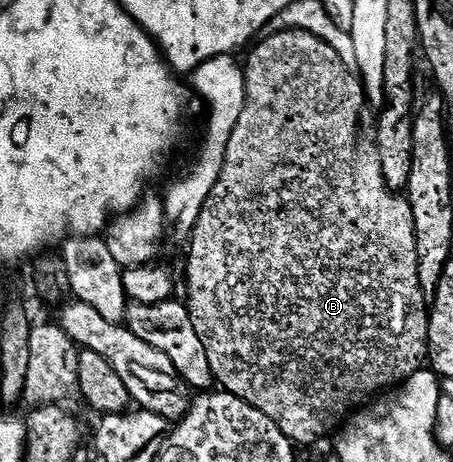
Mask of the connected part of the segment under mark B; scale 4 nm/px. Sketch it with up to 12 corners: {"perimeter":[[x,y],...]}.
{"perimeter":[[247,52],[190,231],[213,380],[293,445],[421,370],[359,74]]}

